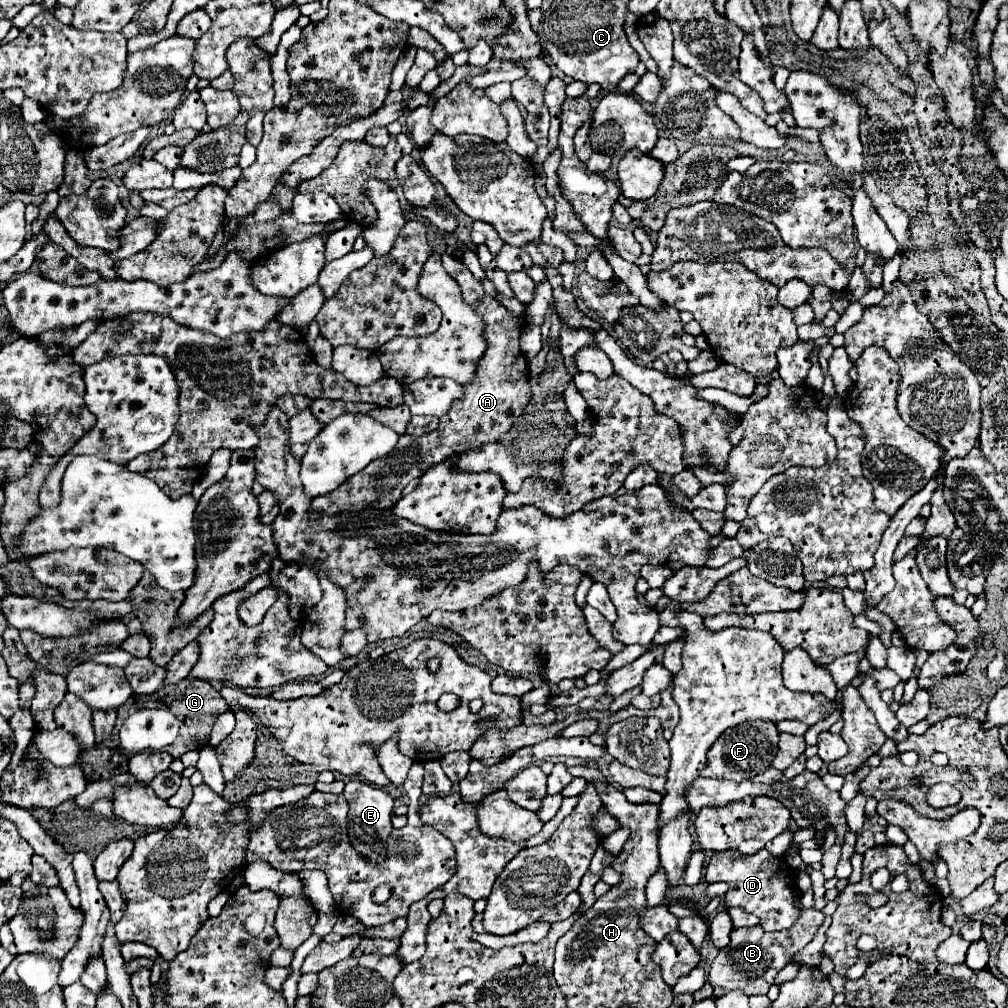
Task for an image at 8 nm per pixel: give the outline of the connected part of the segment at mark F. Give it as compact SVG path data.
M745 721L733 729L727 729L713 743L713 749L709 749L707 769L701 773L701 777L733 779L733 781L751 779L763 773L771 765L777 753L777 741L779 741L779 731L775 723L769 723L769 721Z

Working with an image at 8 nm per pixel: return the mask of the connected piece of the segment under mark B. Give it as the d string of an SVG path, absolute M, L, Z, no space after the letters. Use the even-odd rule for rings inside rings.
M803 909L801 917L791 929L765 933L761 927L741 927L731 931L731 941L719 951L709 967L709 983L715 989L715 997L723 997L729 991L743 991L745 995L765 995L775 975L791 961L791 957L801 951L821 927L825 915L817 909Z

